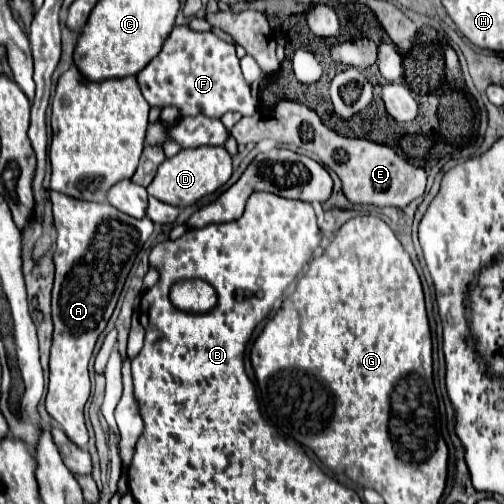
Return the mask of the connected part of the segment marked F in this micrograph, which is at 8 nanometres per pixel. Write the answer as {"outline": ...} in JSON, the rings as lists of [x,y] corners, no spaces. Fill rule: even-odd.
{"outline":[[[176,26],[168,40],[164,42],[164,48],[158,56],[150,60],[150,64],[138,74],[138,82],[142,88],[144,98],[150,106],[176,106],[180,108],[182,116],[196,116],[206,114],[210,118],[222,118],[226,112],[240,112],[242,116],[250,116],[258,108],[258,100],[252,98],[250,86],[244,82],[240,72],[240,60],[236,56],[234,44],[218,38],[212,32],[194,32],[188,26]]]}

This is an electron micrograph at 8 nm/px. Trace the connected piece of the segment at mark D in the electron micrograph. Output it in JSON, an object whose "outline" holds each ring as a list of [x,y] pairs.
{"outline":[[[200,146],[196,150],[180,150],[174,158],[166,158],[152,184],[148,186],[148,194],[158,198],[160,202],[172,206],[192,206],[202,196],[216,192],[222,184],[226,184],[232,176],[232,156],[226,152],[224,146]]]}

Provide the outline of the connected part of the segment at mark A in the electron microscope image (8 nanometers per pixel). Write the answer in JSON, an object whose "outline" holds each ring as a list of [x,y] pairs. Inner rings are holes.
{"outline":[[[50,192],[50,198],[58,240],[54,252],[56,280],[52,290],[54,342],[50,350],[46,410],[74,444],[86,448],[88,430],[82,410],[90,396],[88,362],[98,336],[112,316],[136,254],[152,234],[152,220],[132,218],[108,202],[82,202],[72,196],[62,196],[60,192]]]}

